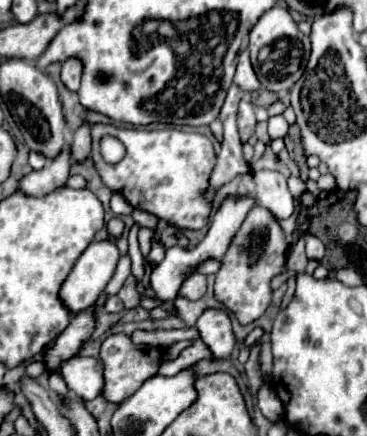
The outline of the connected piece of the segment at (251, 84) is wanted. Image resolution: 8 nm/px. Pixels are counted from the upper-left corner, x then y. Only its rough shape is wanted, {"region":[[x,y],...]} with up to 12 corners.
{"region":[[248,50],[240,52],[234,82],[244,92],[260,88]]}

